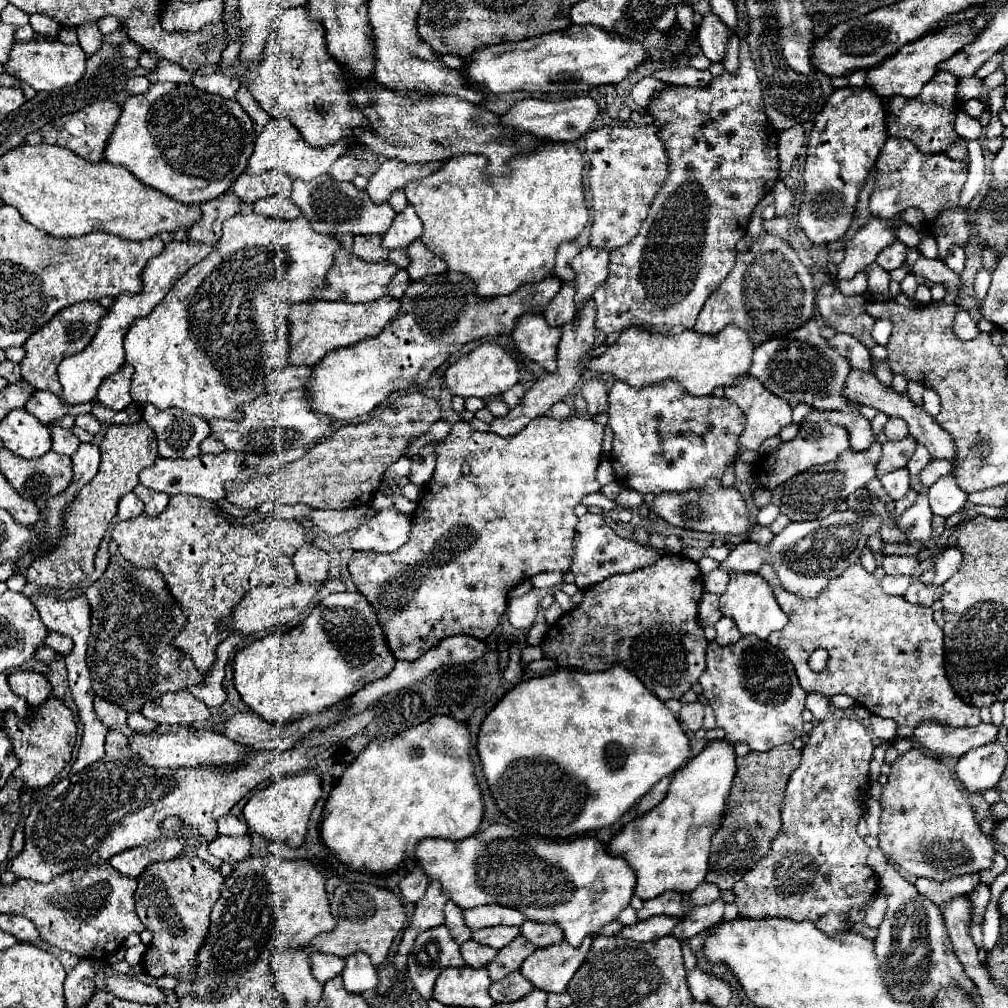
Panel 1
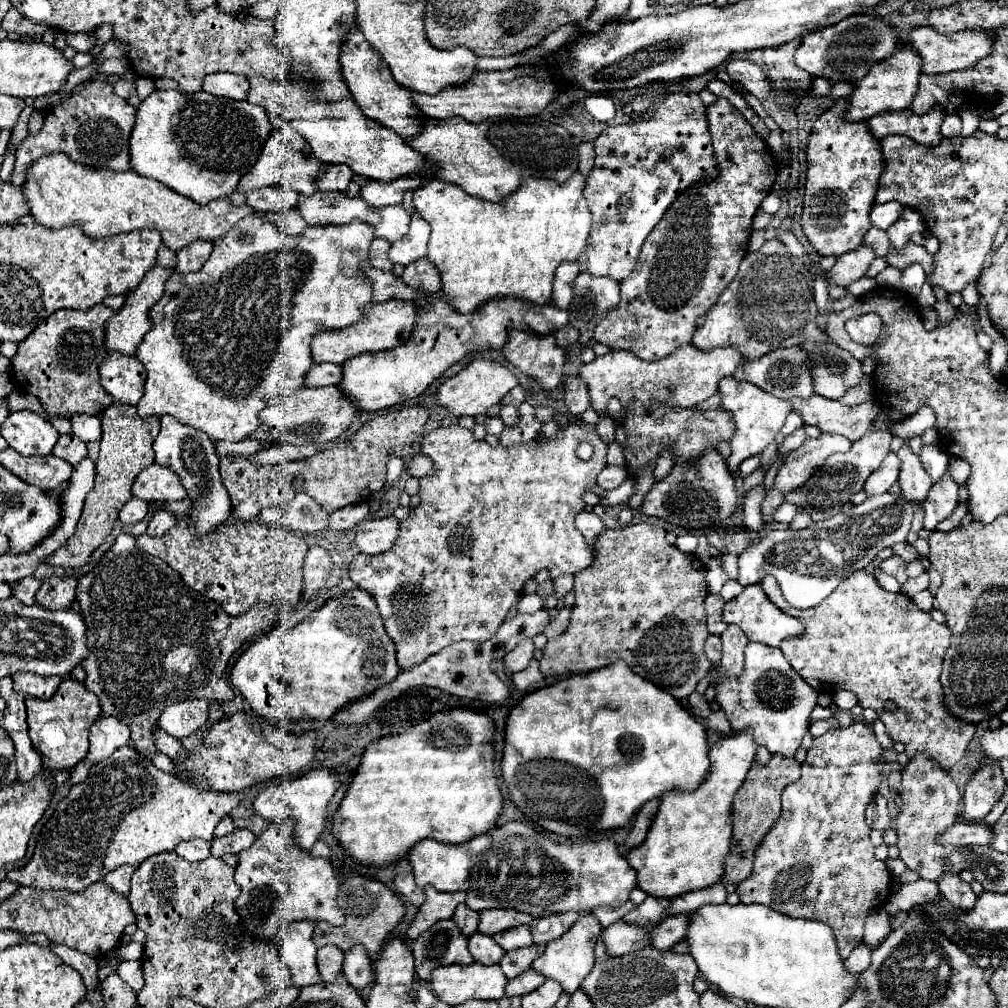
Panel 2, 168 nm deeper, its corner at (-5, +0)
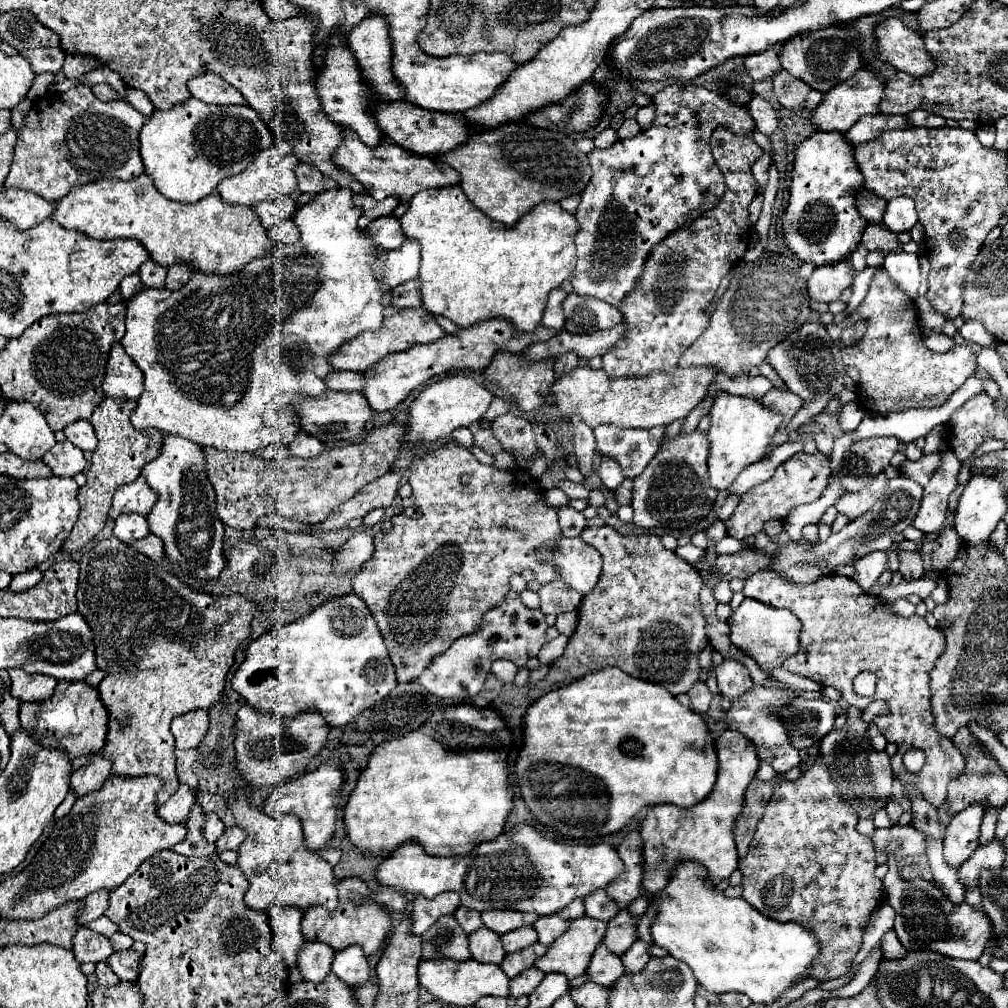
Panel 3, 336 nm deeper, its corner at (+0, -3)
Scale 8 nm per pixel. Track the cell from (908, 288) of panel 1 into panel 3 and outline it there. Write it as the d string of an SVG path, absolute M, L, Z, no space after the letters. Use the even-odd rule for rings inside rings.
M890 253L884 259L886 273L890 275L890 279L898 285L898 289L902 289L902 293L906 293L906 297L916 299L918 297L918 287L920 287L920 263L918 263L918 255L910 255L910 253Z

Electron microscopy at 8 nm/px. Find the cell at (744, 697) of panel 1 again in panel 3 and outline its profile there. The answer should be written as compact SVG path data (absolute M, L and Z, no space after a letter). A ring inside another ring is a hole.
M782 667L772 669L770 679L776 683L782 683L784 687L752 685L750 691L746 691L742 697L738 697L738 701L732 701L732 707L726 713L726 725L728 725L728 729L734 729L734 731L740 731L742 735L746 735L756 745L758 757L762 761L768 761L776 773L786 773L792 767L800 765L800 757L798 757L798 749L794 749L790 745L788 729L784 727L784 721L778 715L778 711L784 711L790 703L794 703L798 697L802 697L804 691L818 691L820 685L806 677L790 673Z

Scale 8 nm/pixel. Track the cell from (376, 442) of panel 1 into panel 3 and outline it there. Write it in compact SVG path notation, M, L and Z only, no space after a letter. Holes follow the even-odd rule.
M384 423L384 425L374 425L360 443L346 443L342 447L326 449L318 457L310 457L310 459L288 457L288 459L276 459L276 461L264 461L250 453L230 453L230 451L206 447L204 453L206 453L206 463L208 463L208 477L216 491L218 515L224 525L238 529L238 531L254 529L254 523L258 517L272 515L272 513L284 515L288 519L312 523L312 525L318 521L324 521L330 515L330 511L338 509L338 505L342 505L350 497L354 497L354 493L358 493L358 489L366 487L366 483L376 481L378 477L382 477L384 473L388 473L392 469L392 463L402 449L404 437L406 437L404 425Z

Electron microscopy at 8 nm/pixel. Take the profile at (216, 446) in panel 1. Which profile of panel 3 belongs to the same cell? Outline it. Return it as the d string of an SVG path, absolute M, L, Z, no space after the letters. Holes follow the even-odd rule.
M274 443L274 445L266 445L264 449L254 451L252 455L260 457L260 459L284 459L284 457L288 457L288 449L282 443Z

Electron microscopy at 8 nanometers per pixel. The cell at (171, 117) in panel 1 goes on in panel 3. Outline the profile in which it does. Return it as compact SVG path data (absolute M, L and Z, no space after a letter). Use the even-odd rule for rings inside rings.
M190 97L184 103L174 105L168 111L156 109L140 131L140 157L144 163L144 173L152 177L156 189L172 201L196 203L202 197L216 191L218 183L230 175L244 171L264 149L274 143L274 135L258 117L258 111L248 105L210 105Z

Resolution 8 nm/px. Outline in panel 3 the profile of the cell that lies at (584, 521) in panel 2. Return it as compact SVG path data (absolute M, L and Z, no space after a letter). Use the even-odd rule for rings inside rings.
M560 507L558 515L560 515L560 527L564 537L578 537L584 531L586 517L580 511L572 507Z

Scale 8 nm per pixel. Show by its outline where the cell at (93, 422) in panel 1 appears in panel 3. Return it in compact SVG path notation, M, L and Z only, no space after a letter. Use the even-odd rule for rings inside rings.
M82 419L82 421L74 421L74 423L66 425L64 435L68 441L72 441L82 451L94 451L96 449L96 433L94 433L90 421Z

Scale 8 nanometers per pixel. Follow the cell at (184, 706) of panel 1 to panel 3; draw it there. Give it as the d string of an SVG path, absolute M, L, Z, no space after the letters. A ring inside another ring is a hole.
M196 709L184 715L178 715L176 721L172 721L172 733L176 737L178 749L192 749L198 747L204 739L208 729L208 711Z

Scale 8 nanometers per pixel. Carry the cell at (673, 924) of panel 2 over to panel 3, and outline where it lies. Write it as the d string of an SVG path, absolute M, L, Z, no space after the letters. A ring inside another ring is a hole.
M638 939L622 955L622 961L624 961L624 971L626 973L638 973L638 971L642 971L642 967L650 961L650 951L646 951L646 943L642 939Z

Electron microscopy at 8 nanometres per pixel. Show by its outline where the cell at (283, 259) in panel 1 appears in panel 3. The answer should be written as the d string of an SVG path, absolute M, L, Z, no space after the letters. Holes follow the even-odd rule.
M338 187L338 189L332 189L332 191L324 191L324 193L320 193L314 201L311 201L297 209L293 221L295 224L300 224L300 239L298 239L298 243L292 245L292 247L278 247L278 249L280 249L280 257L272 257L274 253L270 253L268 257L258 259L258 263L250 261L246 267L238 269L238 273L230 273L230 277L222 277L222 275L214 275L214 273L194 273L194 275L190 277L190 281L188 281L182 289L178 289L178 291L170 291L170 289L162 287L162 289L144 289L142 293L134 295L134 297L128 301L128 305L126 305L126 307L128 307L128 313L126 313L126 335L124 335L122 341L120 341L122 347L126 349L126 353L132 357L132 361L134 361L134 363L142 369L142 373L144 373L144 393L140 395L140 399L138 399L138 403L136 403L136 409L132 411L132 417L130 417L134 429L144 431L144 429L156 427L156 429L162 431L162 433L180 435L180 437L188 439L188 441L192 441L192 443L198 443L198 445L202 445L202 447L216 447L216 449L224 449L224 451L240 451L240 453L244 453L244 451L256 451L256 449L266 447L266 445L270 445L270 443L284 443L284 445L290 443L290 441L296 437L296 433L298 433L298 427L296 427L296 415L294 415L294 411L292 411L290 405L294 403L294 399L296 399L298 395L310 395L310 397L316 397L316 395L324 395L324 393L328 391L328 387L324 385L324 377L332 371L332 367L330 367L330 363L328 363L328 355L334 353L334 351L336 351L342 343L346 343L348 339L356 337L358 333L362 333L362 331L376 331L376 329L382 327L384 305L382 305L382 287L380 287L380 283L378 283L378 279L376 279L376 273L374 273L374 261L376 261L374 241L370 241L368 231L358 229L358 219L360 219L360 209L352 203L352 191L350 191L350 189L342 189L342 187Z

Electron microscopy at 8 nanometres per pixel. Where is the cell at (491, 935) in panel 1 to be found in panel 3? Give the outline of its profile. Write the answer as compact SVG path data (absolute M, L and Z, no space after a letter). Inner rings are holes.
M520 927L520 929L514 929L514 931L500 937L506 953L514 953L524 947L530 947L536 943L536 939L538 939L538 935L534 933L534 927Z

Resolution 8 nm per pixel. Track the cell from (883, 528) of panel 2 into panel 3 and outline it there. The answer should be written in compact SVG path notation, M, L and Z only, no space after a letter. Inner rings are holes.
M906 477L890 479L884 499L878 499L870 511L866 511L862 517L858 517L858 521L850 521L838 533L832 531L824 543L822 541L780 543L778 549L774 553L770 553L774 557L774 561L778 561L778 565L770 565L770 571L778 573L784 581L790 581L792 585L806 587L824 577L822 569L830 569L832 573L836 573L838 567L848 565L872 551L888 551L894 543L894 537L912 525L912 521L918 513L918 507L920 507L922 493L924 493L924 489Z

